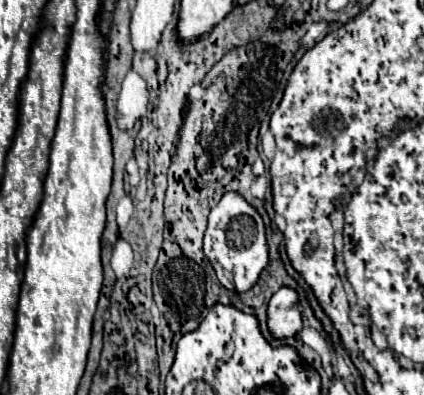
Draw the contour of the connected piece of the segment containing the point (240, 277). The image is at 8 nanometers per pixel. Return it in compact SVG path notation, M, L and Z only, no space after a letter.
M225 193L217 207L211 209L209 225L203 241L205 257L211 261L219 283L233 293L249 291L257 281L261 271L267 267L267 241L265 241L265 225L259 213L239 195Z

